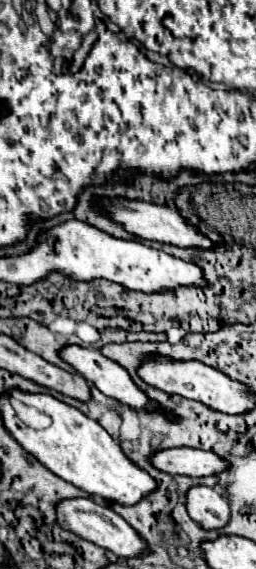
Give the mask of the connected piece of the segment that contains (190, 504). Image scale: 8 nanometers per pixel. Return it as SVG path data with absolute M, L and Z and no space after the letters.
M193 486L185 494L189 516L207 530L221 528L229 520L229 504L225 498L207 486Z

